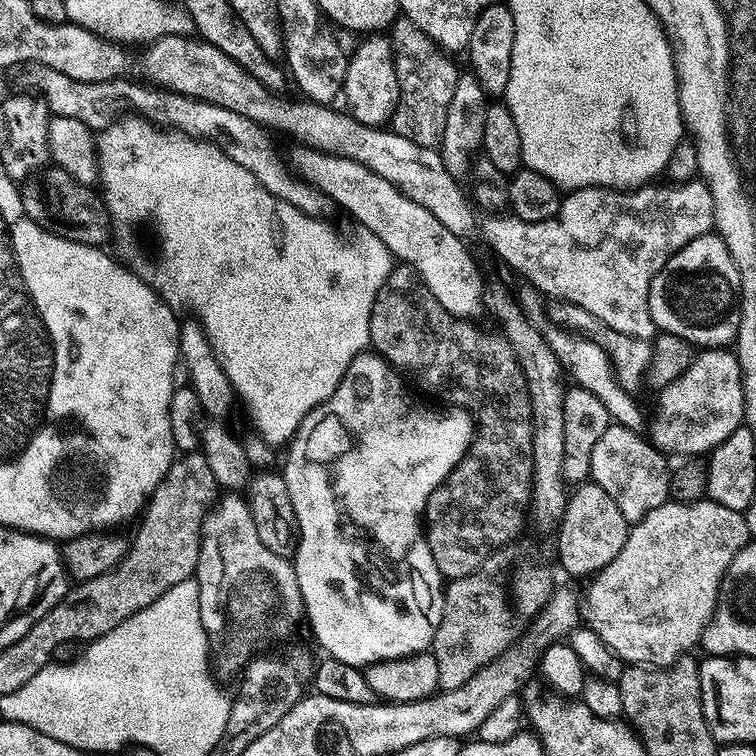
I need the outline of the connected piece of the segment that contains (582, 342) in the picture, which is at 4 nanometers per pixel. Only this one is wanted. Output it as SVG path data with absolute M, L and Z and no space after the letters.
M555 326L545 327L543 334L550 350L554 350L554 354L559 358L563 371L571 379L573 376L576 379L573 381L579 387L590 390L590 394L594 394L594 398L598 398L598 402L602 402L602 406L606 406L609 417L615 423L626 426L635 432L640 432L643 429L643 424L645 427L646 416L640 413L640 408L636 405L635 398L632 397L633 393L629 389L623 388L619 380L616 379L612 370L612 363L600 346L587 337L571 334Z

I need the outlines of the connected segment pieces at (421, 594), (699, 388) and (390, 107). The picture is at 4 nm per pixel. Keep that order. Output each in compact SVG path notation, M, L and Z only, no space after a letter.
M365 350L350 362L342 382L298 426L295 436L287 445L288 457L283 457L282 475L286 482L286 490L290 490L290 502L294 506L296 525L300 528L300 541L296 543L294 567L298 586L302 590L304 599L304 614L312 619L312 632L316 640L325 648L327 655L338 662L346 662L350 666L363 669L370 664L377 664L380 660L397 660L403 656L415 656L417 652L429 651L432 639L442 622L444 609L444 589L438 566L434 562L434 554L430 554L430 546L426 535L425 525L422 523L424 508L428 504L430 494L445 480L458 466L458 462L468 453L474 435L474 417L464 406L440 406L431 408L420 400L415 400L408 393L409 385L405 377L397 372L383 356L372 350Z
M724 348L701 351L693 359L691 366L674 382L670 382L670 386L663 388L655 399L656 413L650 416L650 439L661 452L673 457L680 456L676 458L696 458L701 455L699 452L711 453L712 449L717 448L726 438L730 438L730 434L734 434L734 430L738 430L745 423L744 387L735 351Z
M372 34L356 48L356 53L351 53L342 89L342 100L345 100L347 111L358 122L362 122L371 128L379 128L387 125L396 112L396 104L399 102L398 74L395 73L395 62L392 60L392 44L389 37L384 34Z

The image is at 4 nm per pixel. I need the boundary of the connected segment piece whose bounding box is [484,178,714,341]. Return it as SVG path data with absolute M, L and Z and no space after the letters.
M695 178L684 183L673 183L668 188L656 188L657 186L645 186L642 188L634 188L631 190L613 190L611 188L577 188L569 191L567 195L560 201L560 209L554 218L550 218L546 222L522 222L515 218L507 218L508 220L500 220L504 218L488 218L484 224L484 236L488 239L488 244L517 272L520 276L525 276L529 280L531 287L535 291L543 294L548 298L563 298L569 304L574 306L582 306L582 310L586 310L590 314L594 314L594 318L598 318L610 330L618 330L618 334L630 334L630 338L642 338L651 341L657 335L658 329L654 321L650 318L650 310L648 309L648 295L650 294L650 282L658 274L658 270L662 270L662 266L666 266L666 262L674 254L678 254L678 250L682 250L682 246L686 246L690 242L694 242L694 238L699 236L707 236L714 228L714 206L710 198L710 190L705 186L704 181Z

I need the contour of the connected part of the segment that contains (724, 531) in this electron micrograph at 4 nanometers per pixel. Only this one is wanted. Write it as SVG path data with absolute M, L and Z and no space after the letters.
M707 498L696 500L692 504L669 502L658 506L654 510L650 510L650 514L646 514L646 518L642 518L638 523L629 527L626 546L622 546L622 550L618 550L618 558L614 558L614 562L605 565L601 572L591 577L590 584L592 586L588 590L588 598L585 602L583 599L582 602L583 619L584 616L588 619L585 620L587 627L592 628L594 634L598 634L598 638L602 638L602 642L606 642L606 646L610 646L612 653L618 659L623 660L625 665L668 668L681 656L691 653L695 644L697 647L703 641L704 628L714 614L714 606L716 605L724 572L730 566L730 562L734 562L734 554L738 554L738 550L742 550L748 543L750 543L750 537L748 535L748 518L745 513L735 512Z

